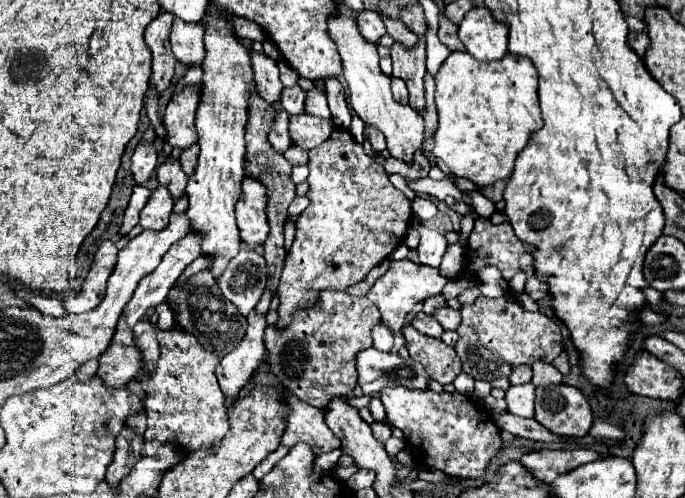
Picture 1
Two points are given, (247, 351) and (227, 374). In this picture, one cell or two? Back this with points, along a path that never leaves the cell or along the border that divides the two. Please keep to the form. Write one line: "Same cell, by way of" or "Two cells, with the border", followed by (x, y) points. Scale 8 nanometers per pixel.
Same cell, by way of (236, 361)

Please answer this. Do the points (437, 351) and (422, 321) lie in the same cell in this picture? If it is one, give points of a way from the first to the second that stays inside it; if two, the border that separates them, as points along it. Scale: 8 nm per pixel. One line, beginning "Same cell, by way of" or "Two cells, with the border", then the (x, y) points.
Two cells, with the border (411, 325), (416, 330), (418, 330), (420, 334), (431, 336), (432, 338), (441, 338)

